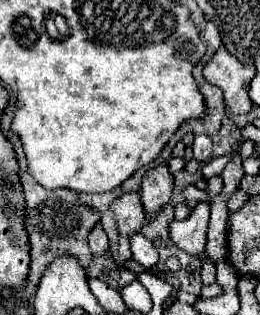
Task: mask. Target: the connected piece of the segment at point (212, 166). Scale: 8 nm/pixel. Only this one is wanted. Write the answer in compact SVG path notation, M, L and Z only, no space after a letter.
M216 156L216 158L208 160L206 166L202 166L202 174L204 174L204 178L218 176L218 174L224 170L224 166L228 164L228 160L230 160L230 156Z

